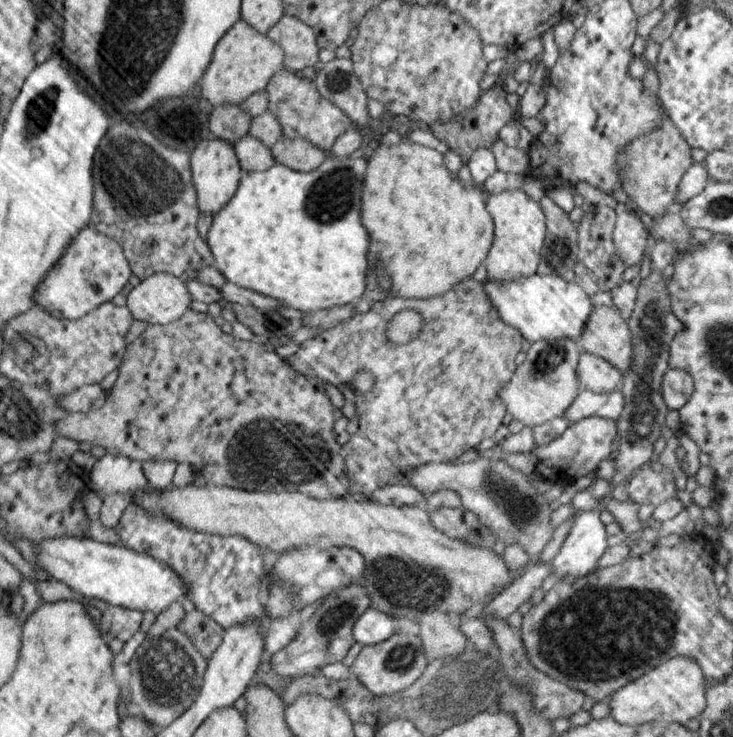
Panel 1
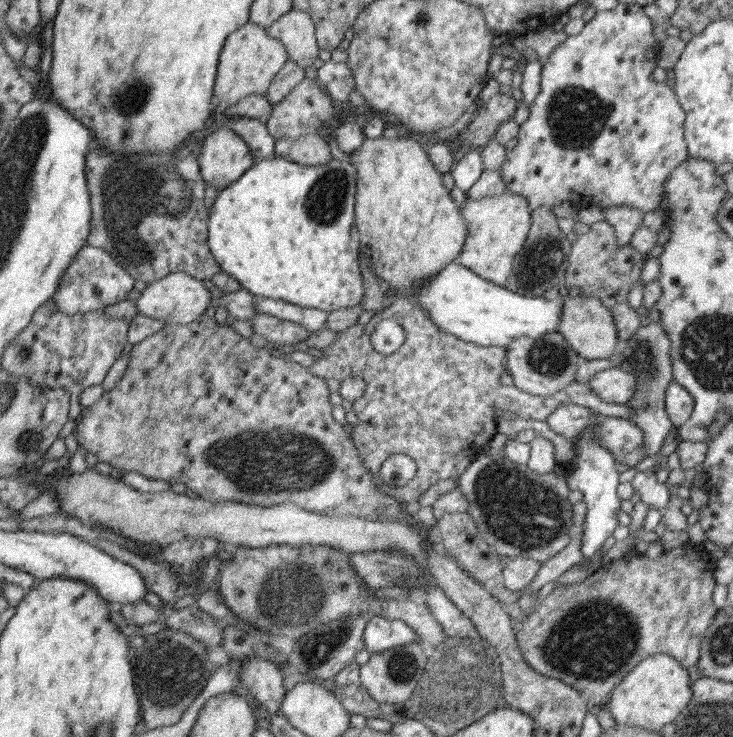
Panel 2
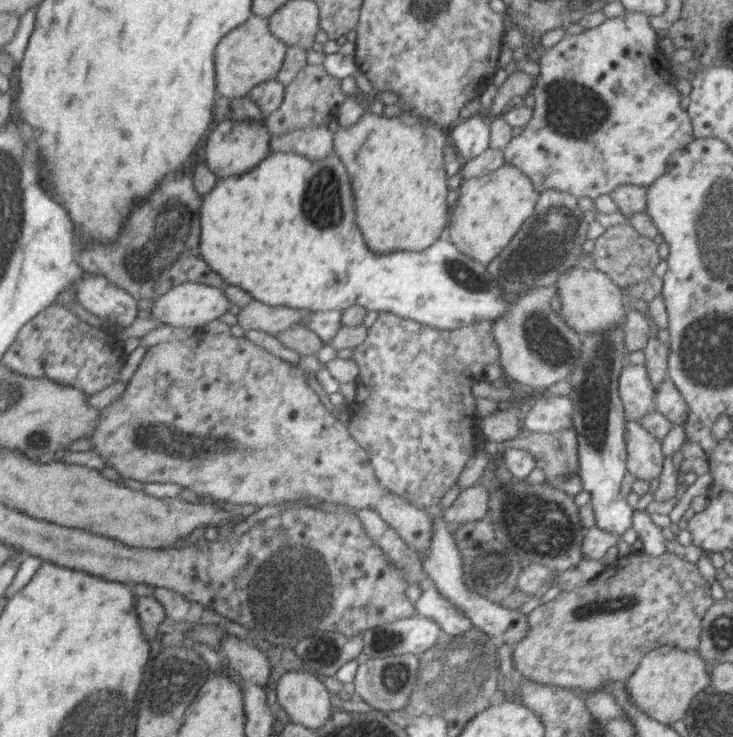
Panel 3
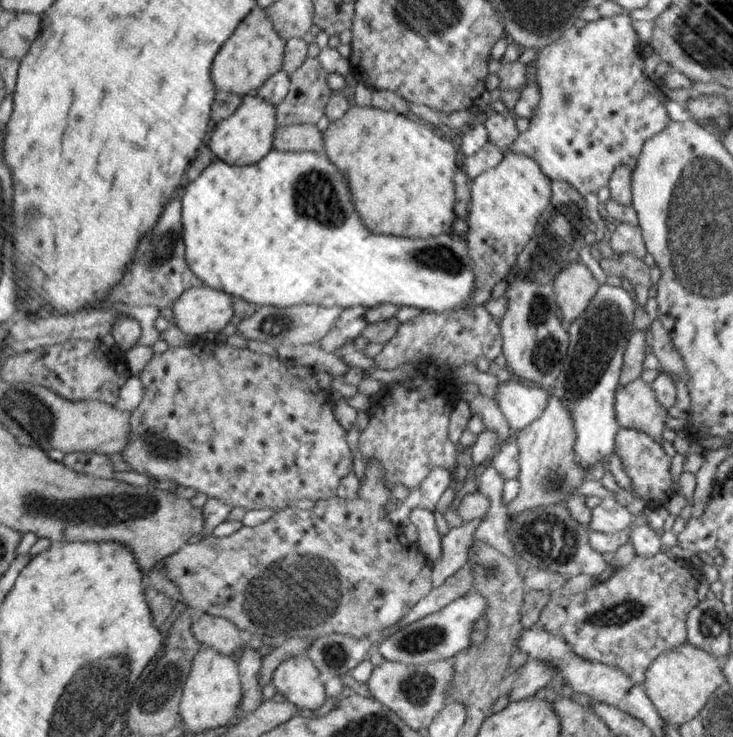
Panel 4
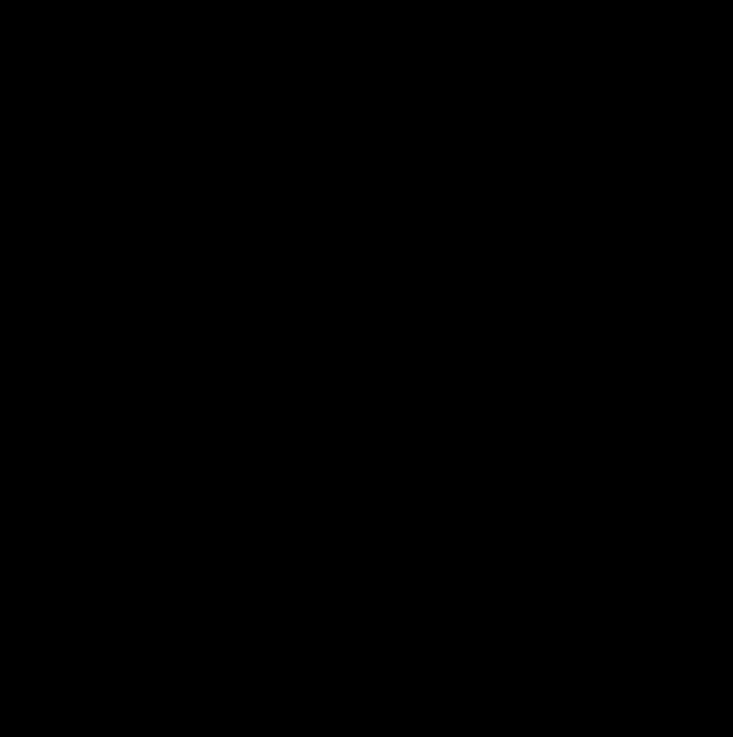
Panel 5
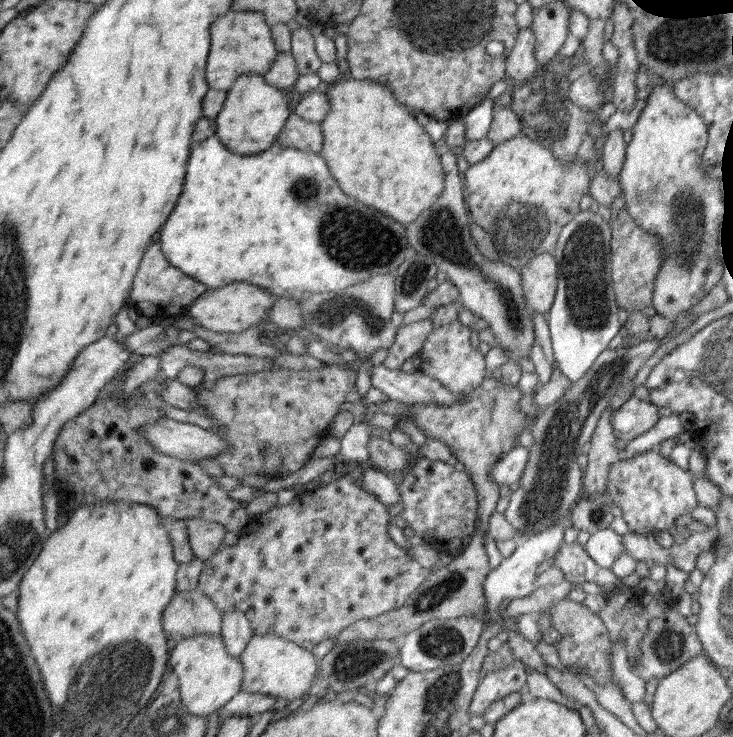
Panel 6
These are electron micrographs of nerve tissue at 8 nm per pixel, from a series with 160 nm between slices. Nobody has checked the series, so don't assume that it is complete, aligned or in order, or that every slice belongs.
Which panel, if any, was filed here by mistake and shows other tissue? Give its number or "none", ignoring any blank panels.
none

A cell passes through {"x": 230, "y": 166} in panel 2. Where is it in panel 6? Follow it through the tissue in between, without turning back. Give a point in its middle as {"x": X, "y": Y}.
{"x": 255, "y": 114}

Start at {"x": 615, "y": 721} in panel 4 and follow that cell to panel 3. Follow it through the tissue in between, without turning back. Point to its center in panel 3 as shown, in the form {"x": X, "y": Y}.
{"x": 617, "y": 734}

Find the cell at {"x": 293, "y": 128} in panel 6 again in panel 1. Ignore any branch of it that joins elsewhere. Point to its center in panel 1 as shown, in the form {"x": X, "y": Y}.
{"x": 298, "y": 154}

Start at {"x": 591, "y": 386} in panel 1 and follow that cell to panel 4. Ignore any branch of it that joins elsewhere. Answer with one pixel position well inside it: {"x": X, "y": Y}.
{"x": 636, "y": 408}

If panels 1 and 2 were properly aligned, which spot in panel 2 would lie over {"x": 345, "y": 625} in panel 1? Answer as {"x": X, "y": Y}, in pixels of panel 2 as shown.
{"x": 355, "y": 625}

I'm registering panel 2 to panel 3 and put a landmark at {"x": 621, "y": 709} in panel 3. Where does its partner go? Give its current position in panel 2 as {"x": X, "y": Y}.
{"x": 614, "y": 717}

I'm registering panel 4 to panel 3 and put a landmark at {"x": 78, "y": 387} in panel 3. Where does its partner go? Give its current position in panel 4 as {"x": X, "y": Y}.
{"x": 81, "y": 392}

